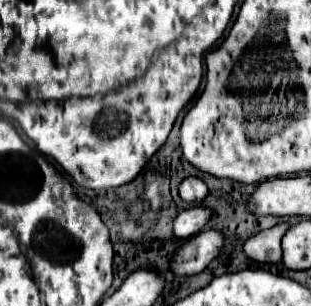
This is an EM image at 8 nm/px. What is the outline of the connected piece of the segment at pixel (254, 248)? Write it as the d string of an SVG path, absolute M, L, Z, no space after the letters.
M277 224L269 230L263 230L263 232L251 236L241 246L243 254L249 260L255 260L261 264L279 264L279 260L281 260L281 238L287 232L287 228L289 228L289 224Z

